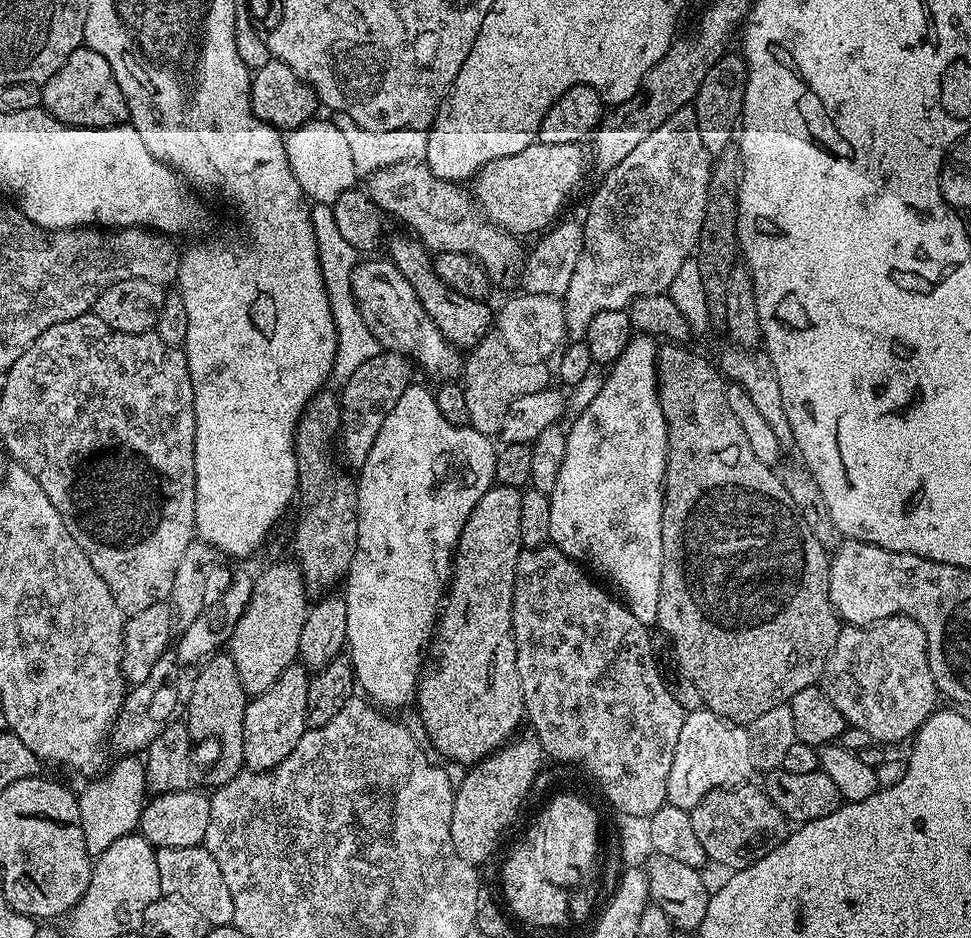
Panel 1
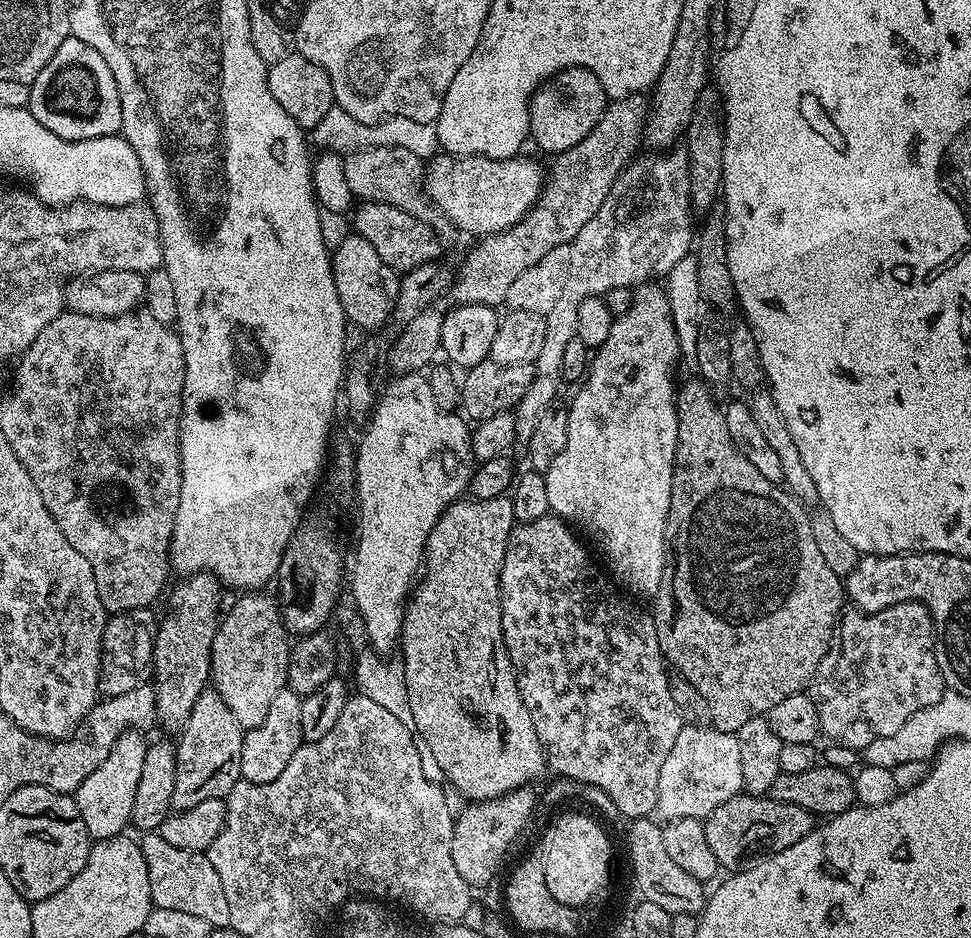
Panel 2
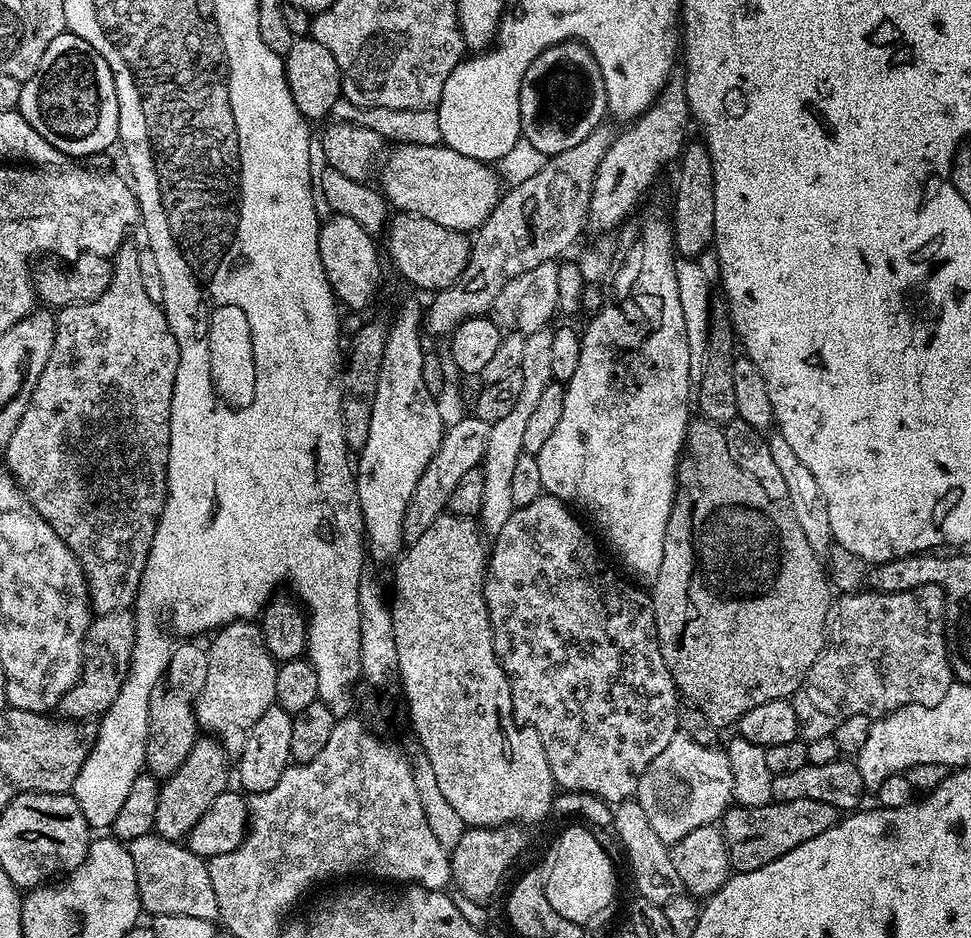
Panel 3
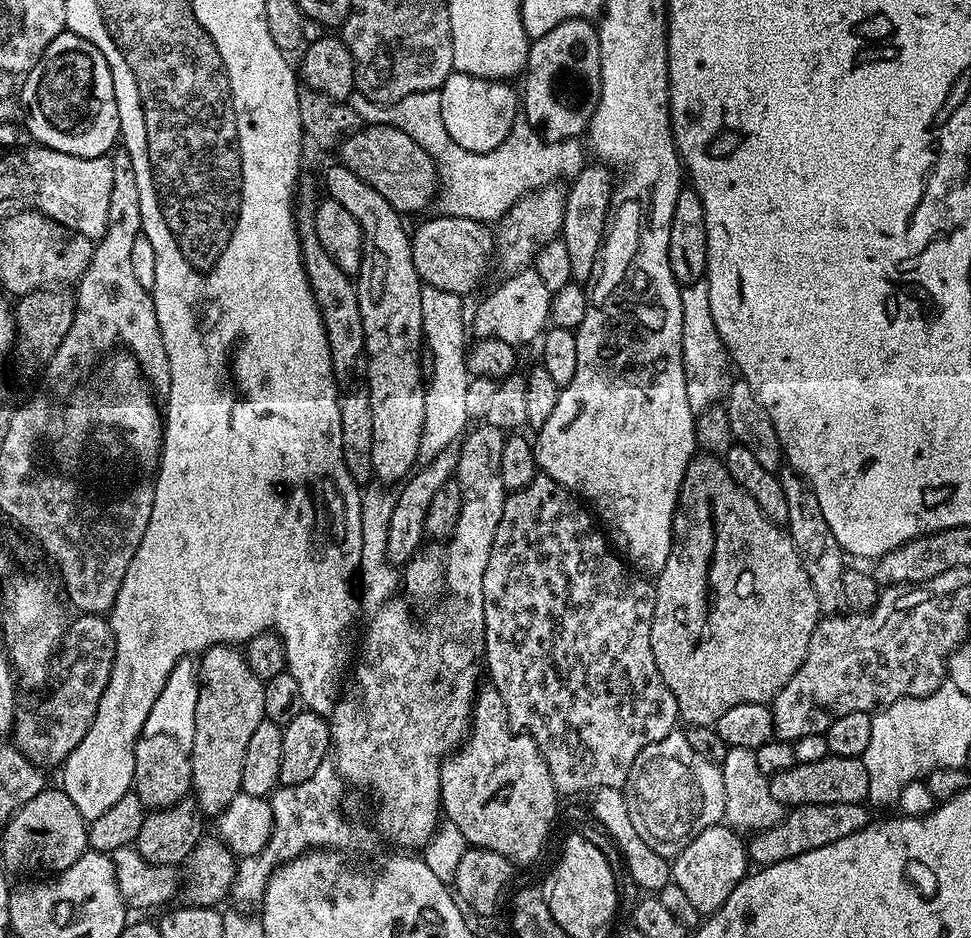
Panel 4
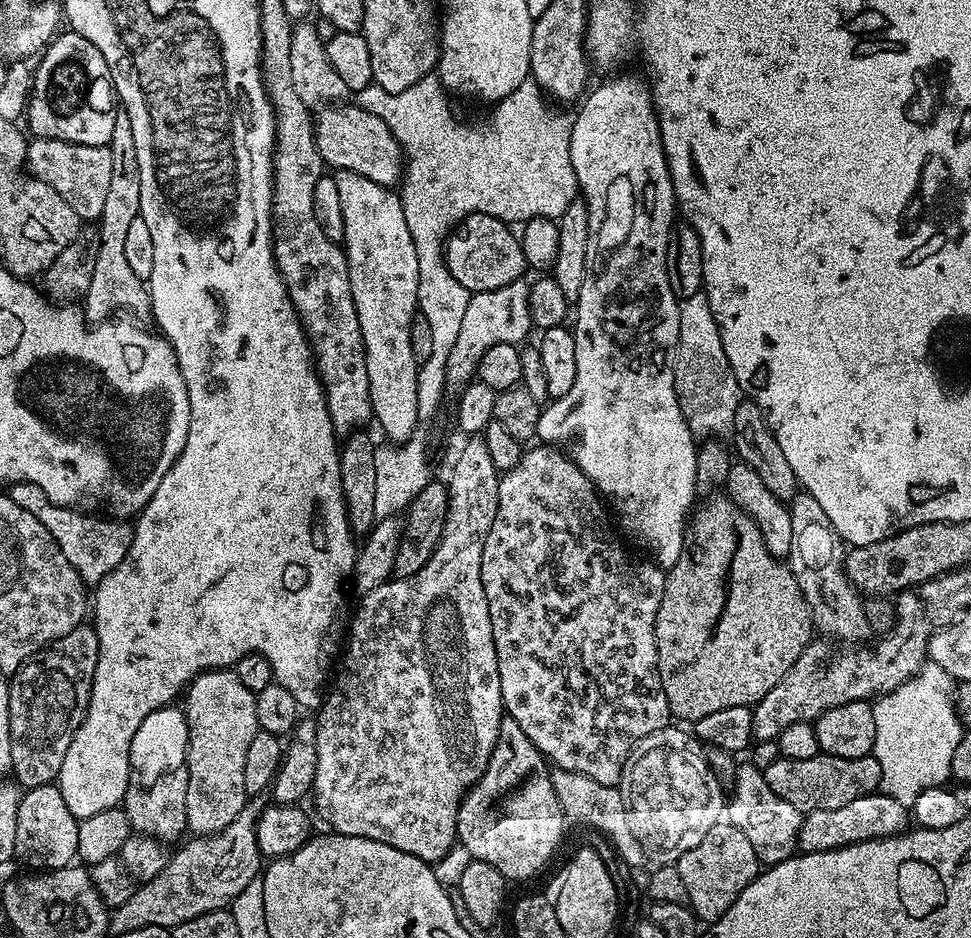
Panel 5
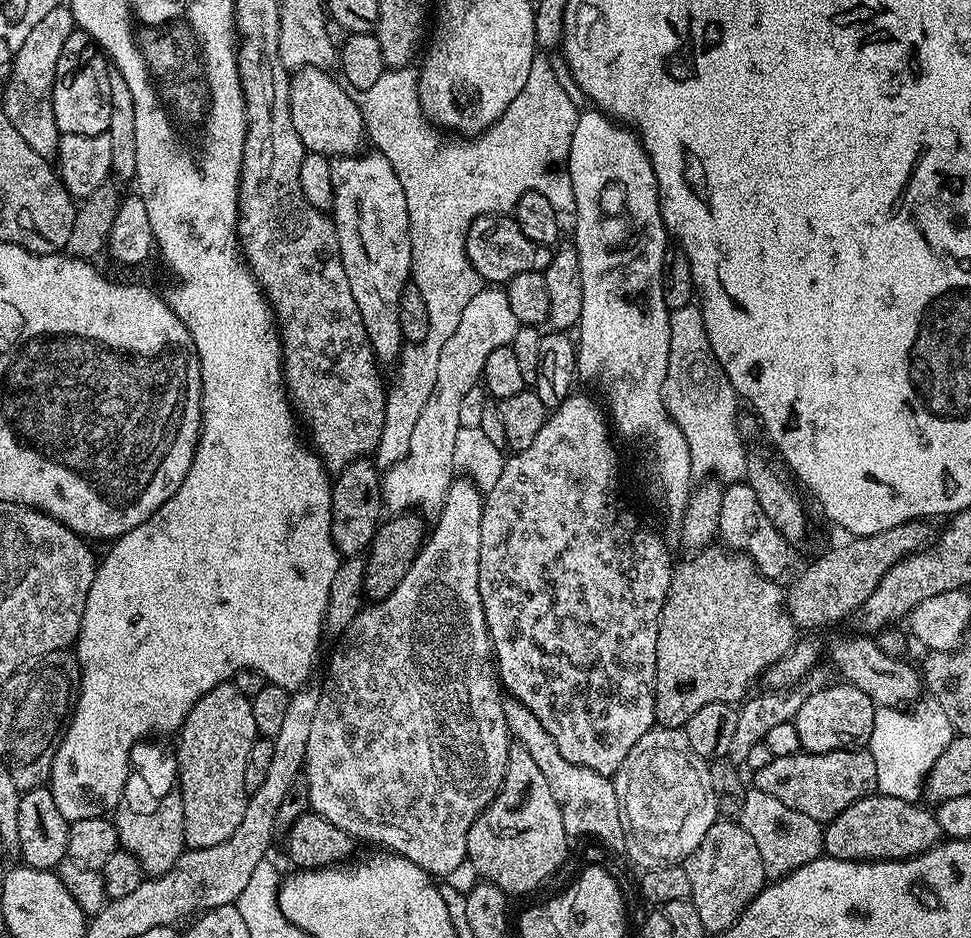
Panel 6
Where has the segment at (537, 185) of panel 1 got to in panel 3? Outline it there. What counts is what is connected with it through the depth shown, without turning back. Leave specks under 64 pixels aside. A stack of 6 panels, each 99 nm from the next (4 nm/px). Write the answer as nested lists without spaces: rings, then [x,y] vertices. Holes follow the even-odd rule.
[[[397,143],[380,172],[379,191],[397,213],[430,218],[438,226],[475,233],[496,209],[502,195],[502,180],[491,163],[466,158],[458,150],[438,144]]]

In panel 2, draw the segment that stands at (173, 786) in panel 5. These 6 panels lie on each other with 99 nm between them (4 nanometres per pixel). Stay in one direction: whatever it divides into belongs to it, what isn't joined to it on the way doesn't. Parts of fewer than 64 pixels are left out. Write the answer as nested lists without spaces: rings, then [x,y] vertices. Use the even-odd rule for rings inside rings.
[[[194,572],[183,577],[184,580],[176,589],[172,592],[172,597],[168,600],[168,612],[169,616],[159,621],[156,629],[156,644],[152,647],[152,667],[155,675],[160,675],[160,681],[155,681],[154,687],[156,689],[156,718],[159,727],[164,727],[166,731],[172,732],[172,734],[179,733],[181,728],[186,726],[186,722],[190,718],[190,710],[194,706],[194,702],[198,700],[198,694],[206,690],[206,685],[209,683],[212,674],[212,643],[214,642],[214,634],[218,630],[220,621],[222,619],[222,607],[220,608],[220,591],[222,591],[222,585],[211,572]]]

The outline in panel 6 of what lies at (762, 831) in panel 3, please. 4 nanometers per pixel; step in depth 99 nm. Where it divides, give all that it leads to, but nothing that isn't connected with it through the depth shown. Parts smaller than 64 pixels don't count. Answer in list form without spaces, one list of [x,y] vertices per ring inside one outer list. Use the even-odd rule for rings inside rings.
[[[879,794],[862,797],[823,825],[824,855],[833,856],[836,860],[908,860],[911,856],[930,851],[945,839],[945,835],[942,826],[938,826],[935,811],[928,809],[927,812],[922,805],[920,802]]]

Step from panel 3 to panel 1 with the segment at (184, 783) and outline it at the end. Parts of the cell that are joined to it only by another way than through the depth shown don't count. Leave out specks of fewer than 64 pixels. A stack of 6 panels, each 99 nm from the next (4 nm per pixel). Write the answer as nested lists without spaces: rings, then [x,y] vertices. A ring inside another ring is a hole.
[[[217,654],[204,667],[202,674],[198,674],[198,682],[194,682],[194,694],[190,694],[186,713],[186,727],[193,741],[216,740],[217,746],[220,747],[220,757],[208,776],[212,786],[227,784],[244,768],[242,722],[249,699],[238,678],[234,662],[227,654]]]

